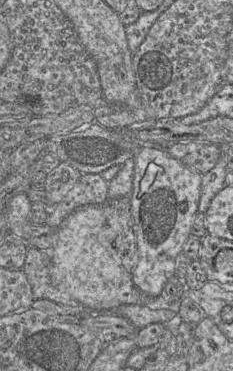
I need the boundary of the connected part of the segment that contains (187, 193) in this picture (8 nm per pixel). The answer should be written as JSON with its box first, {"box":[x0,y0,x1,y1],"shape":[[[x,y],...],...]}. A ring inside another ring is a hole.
{"box":[130,147,202,297],"shape":[[[142,147],[135,156],[133,189],[130,195],[131,214],[137,237],[138,262],[132,272],[135,286],[144,294],[158,297],[168,279],[175,275],[175,261],[182,252],[183,245],[190,234],[201,194],[202,175],[179,160],[175,159],[162,147]]]}

